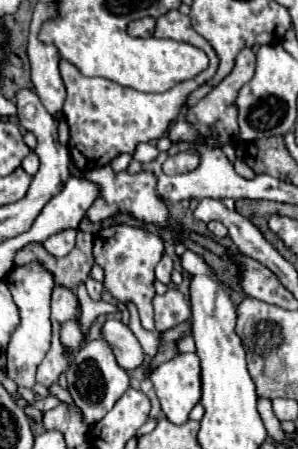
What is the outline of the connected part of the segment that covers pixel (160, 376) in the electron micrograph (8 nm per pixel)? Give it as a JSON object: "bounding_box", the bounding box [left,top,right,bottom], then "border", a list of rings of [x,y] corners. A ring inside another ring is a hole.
{"bounding_box":[150,354,200,424],"border":[[[178,354],[152,370],[150,380],[164,416],[174,424],[184,424],[190,410],[200,402],[200,358]]]}

